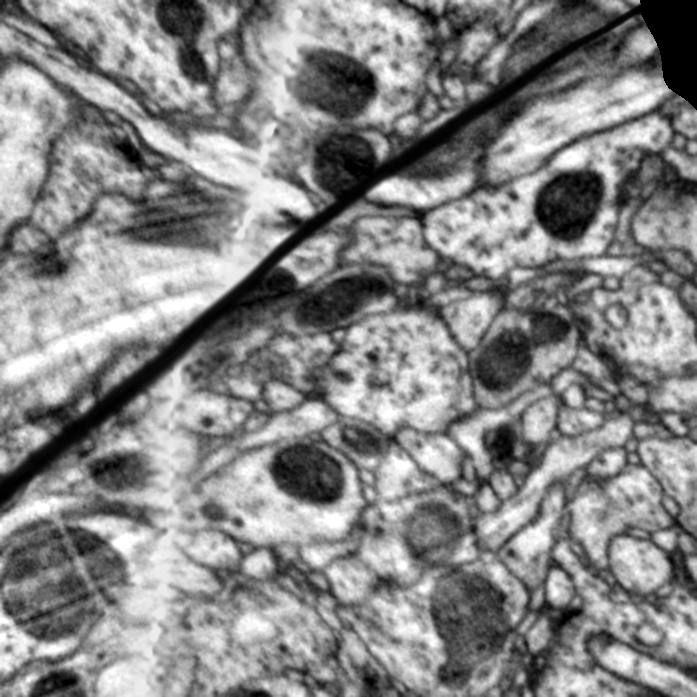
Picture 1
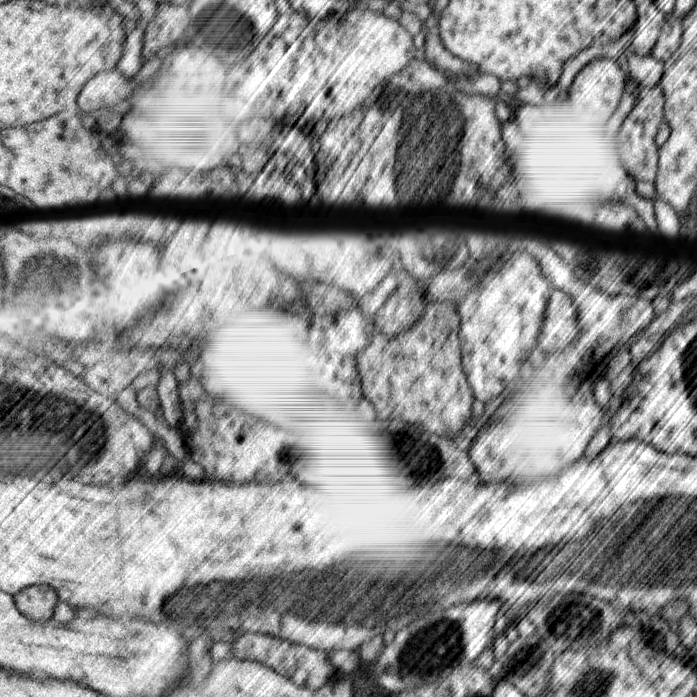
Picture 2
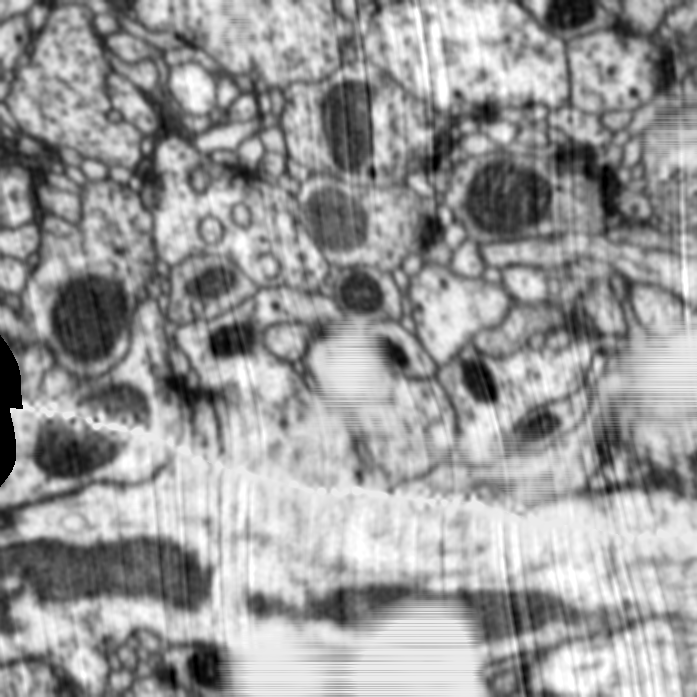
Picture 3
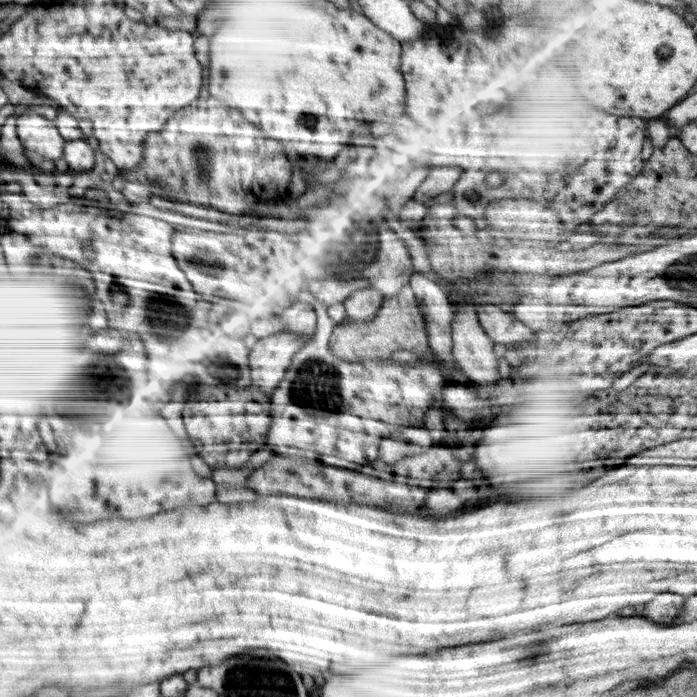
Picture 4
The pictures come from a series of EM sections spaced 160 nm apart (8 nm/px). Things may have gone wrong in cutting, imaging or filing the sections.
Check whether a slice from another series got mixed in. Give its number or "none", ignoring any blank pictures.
none

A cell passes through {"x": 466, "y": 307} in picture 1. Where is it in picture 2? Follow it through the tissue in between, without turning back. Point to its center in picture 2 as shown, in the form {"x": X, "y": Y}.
{"x": 562, "y": 325}

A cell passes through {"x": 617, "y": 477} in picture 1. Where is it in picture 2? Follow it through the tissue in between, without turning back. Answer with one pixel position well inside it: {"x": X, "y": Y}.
{"x": 638, "y": 145}

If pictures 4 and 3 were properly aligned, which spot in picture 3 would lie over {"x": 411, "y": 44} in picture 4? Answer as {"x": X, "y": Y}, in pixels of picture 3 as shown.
{"x": 578, "y": 25}

